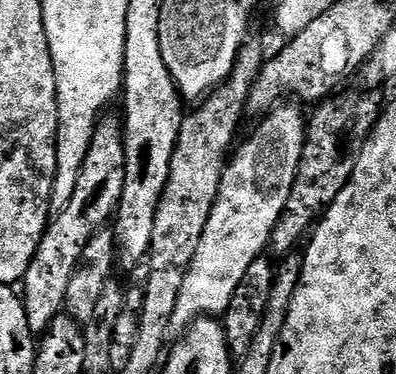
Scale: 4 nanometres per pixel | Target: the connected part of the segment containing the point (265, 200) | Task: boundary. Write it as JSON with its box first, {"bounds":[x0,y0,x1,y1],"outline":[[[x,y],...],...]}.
{"bounds":[173,102,308,333],"outline":[[[292,102],[277,104],[257,123],[260,125],[253,130],[252,137],[244,145],[241,143],[229,159],[214,210],[210,210],[210,222],[206,222],[206,230],[202,230],[202,242],[198,242],[198,250],[194,250],[194,262],[190,262],[186,282],[182,282],[182,291],[178,293],[173,333],[183,333],[198,319],[223,314],[230,306],[230,298],[234,298],[234,290],[238,290],[238,282],[242,282],[246,270],[250,270],[250,262],[265,255],[286,198],[290,198],[308,133],[306,112],[304,116],[303,110],[295,106],[300,107]]]}

